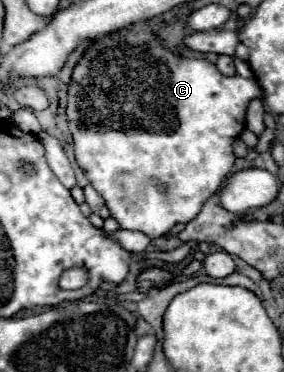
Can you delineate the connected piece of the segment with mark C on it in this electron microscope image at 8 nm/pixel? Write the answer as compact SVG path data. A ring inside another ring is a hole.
M141 24L139 28L123 28L89 46L73 70L67 120L73 134L77 164L93 188L103 196L111 216L123 230L135 230L147 234L149 238L161 238L171 232L175 224L191 222L199 214L203 202L219 192L225 176L233 168L233 140L243 130L245 108L253 98L263 98L255 80L223 76L215 64L207 60L181 58L167 52L147 24ZM107 122L133 124L111 128Z

